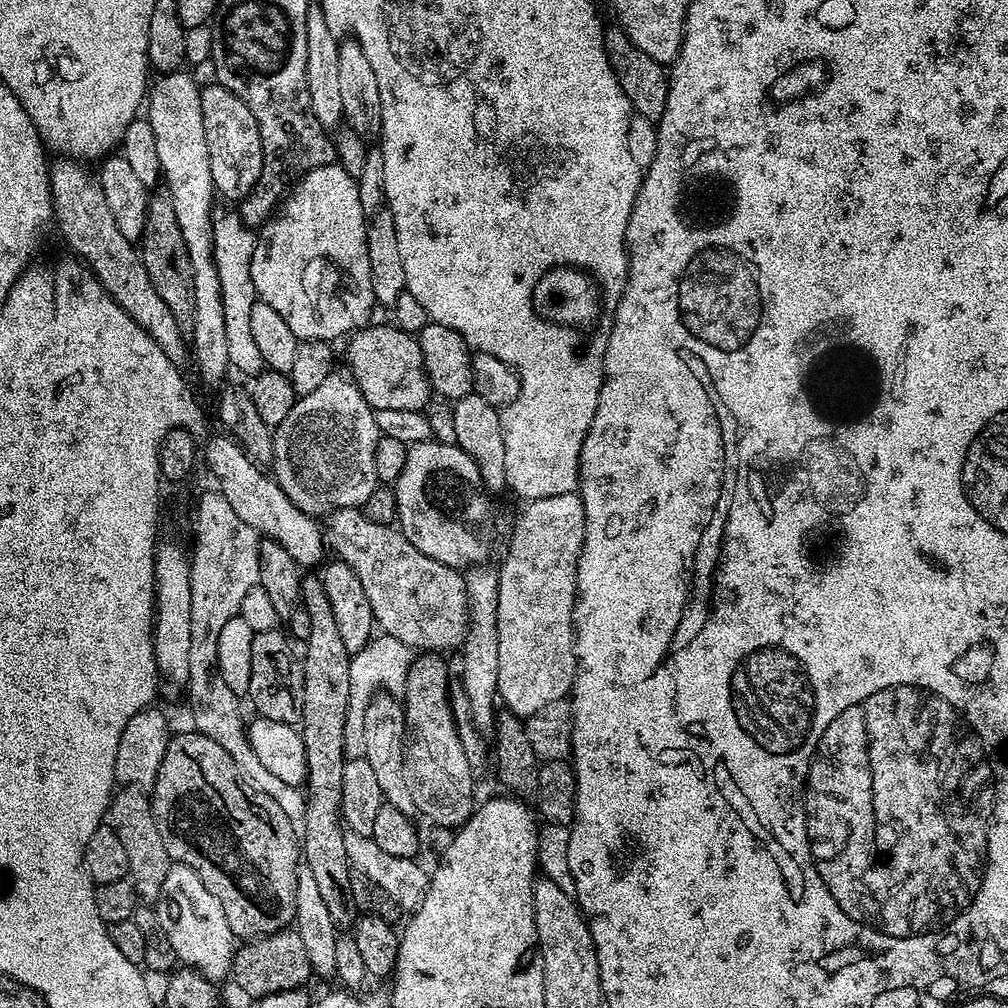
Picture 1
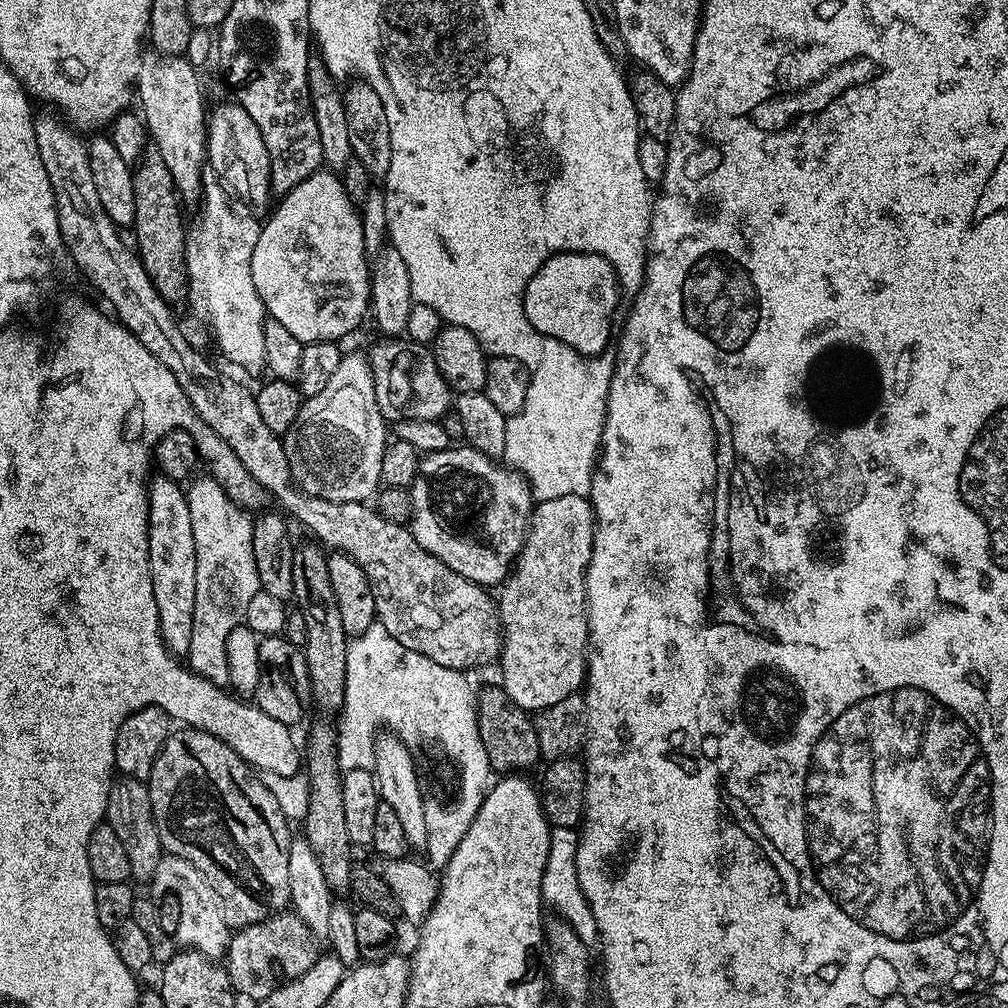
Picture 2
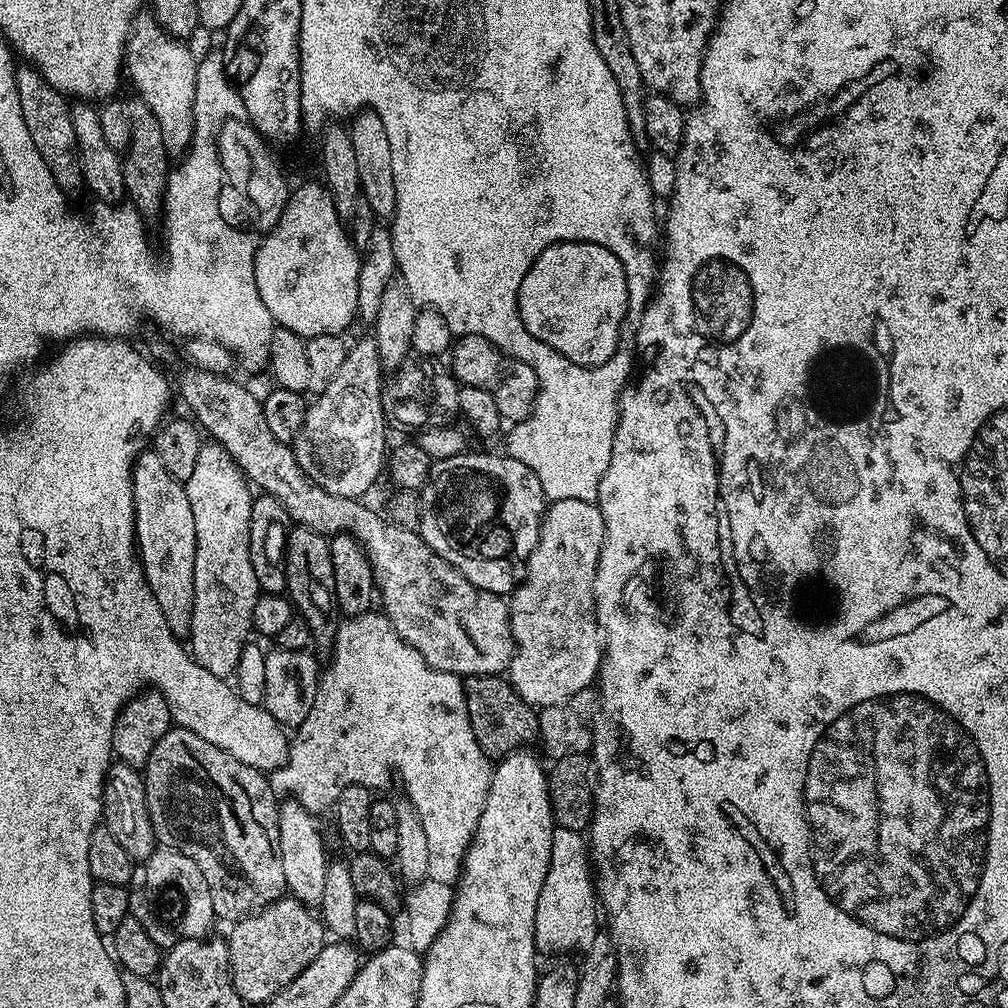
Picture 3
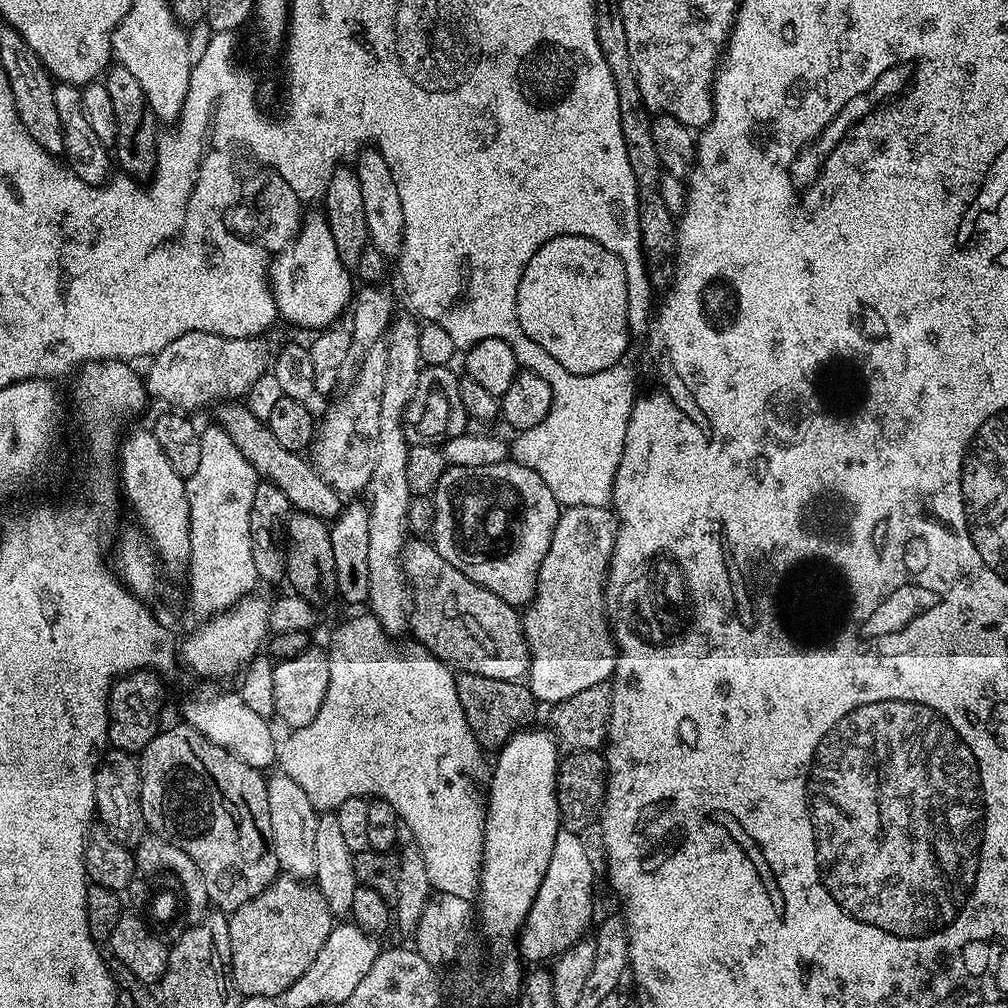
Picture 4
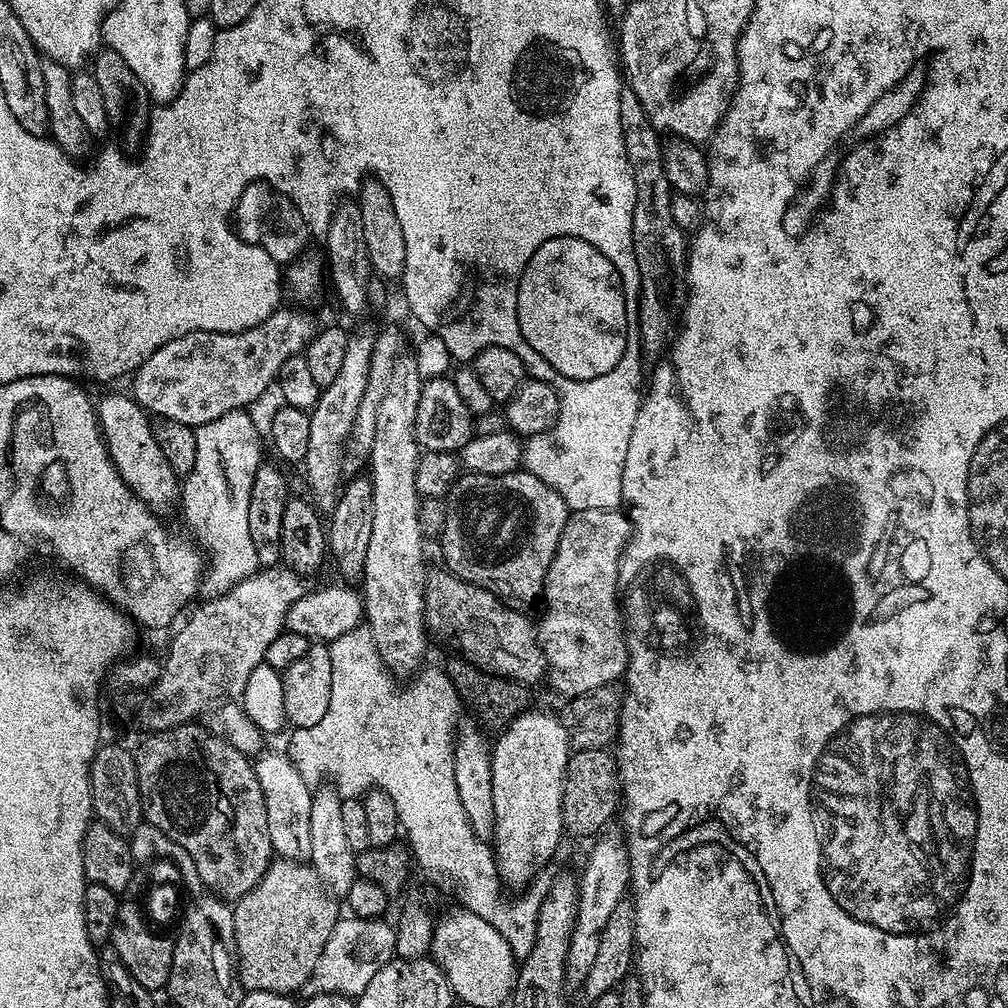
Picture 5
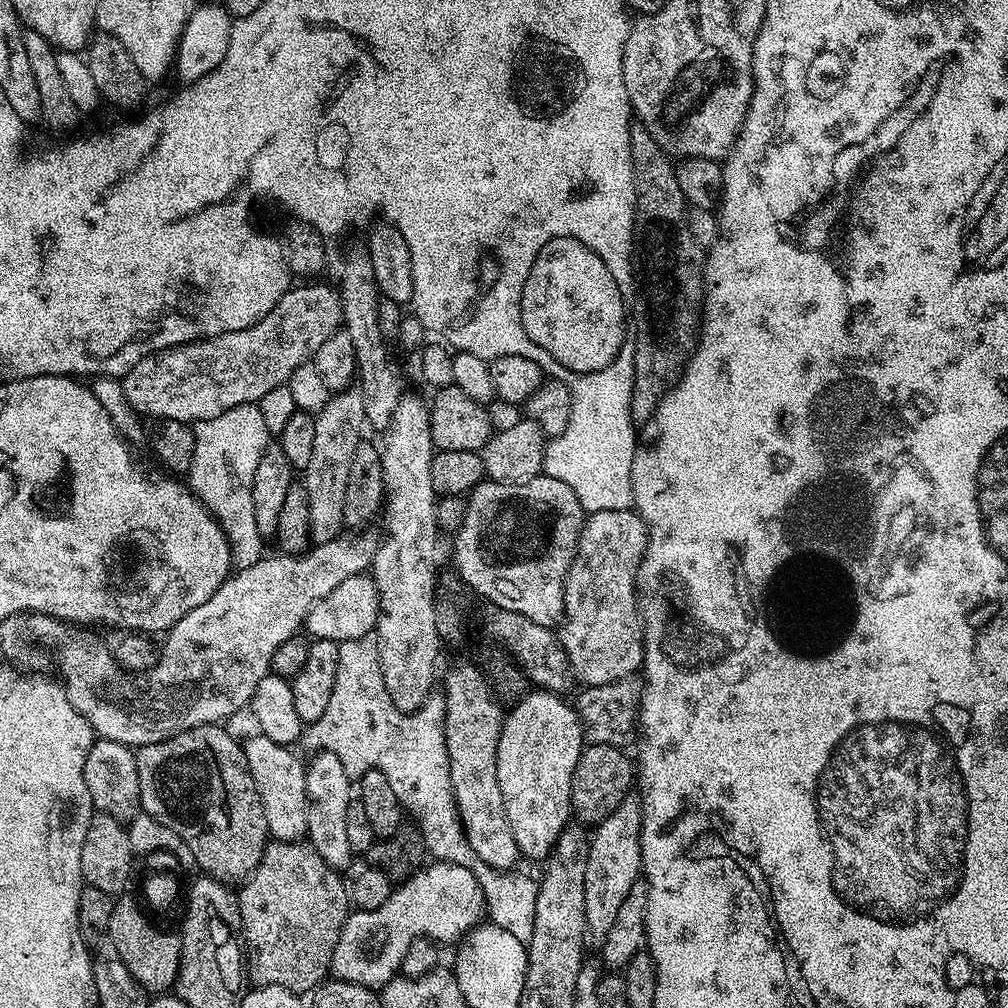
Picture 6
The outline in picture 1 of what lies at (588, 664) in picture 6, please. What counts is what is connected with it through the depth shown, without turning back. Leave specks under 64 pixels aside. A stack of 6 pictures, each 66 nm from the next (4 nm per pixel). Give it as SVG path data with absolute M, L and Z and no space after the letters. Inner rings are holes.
M579 491L554 498L529 500L512 528L504 561L498 564L499 703L521 718L538 714L542 706L565 699L576 677L576 571L584 545L584 507Z

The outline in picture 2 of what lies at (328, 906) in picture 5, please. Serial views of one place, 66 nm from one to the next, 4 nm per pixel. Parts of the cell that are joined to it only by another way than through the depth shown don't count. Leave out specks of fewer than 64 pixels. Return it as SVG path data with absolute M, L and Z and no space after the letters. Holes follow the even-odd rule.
M285 910L257 924L231 933L226 953L226 967L233 989L241 997L249 996L252 1002L266 998L286 982L306 974L318 958L317 937L291 911Z

